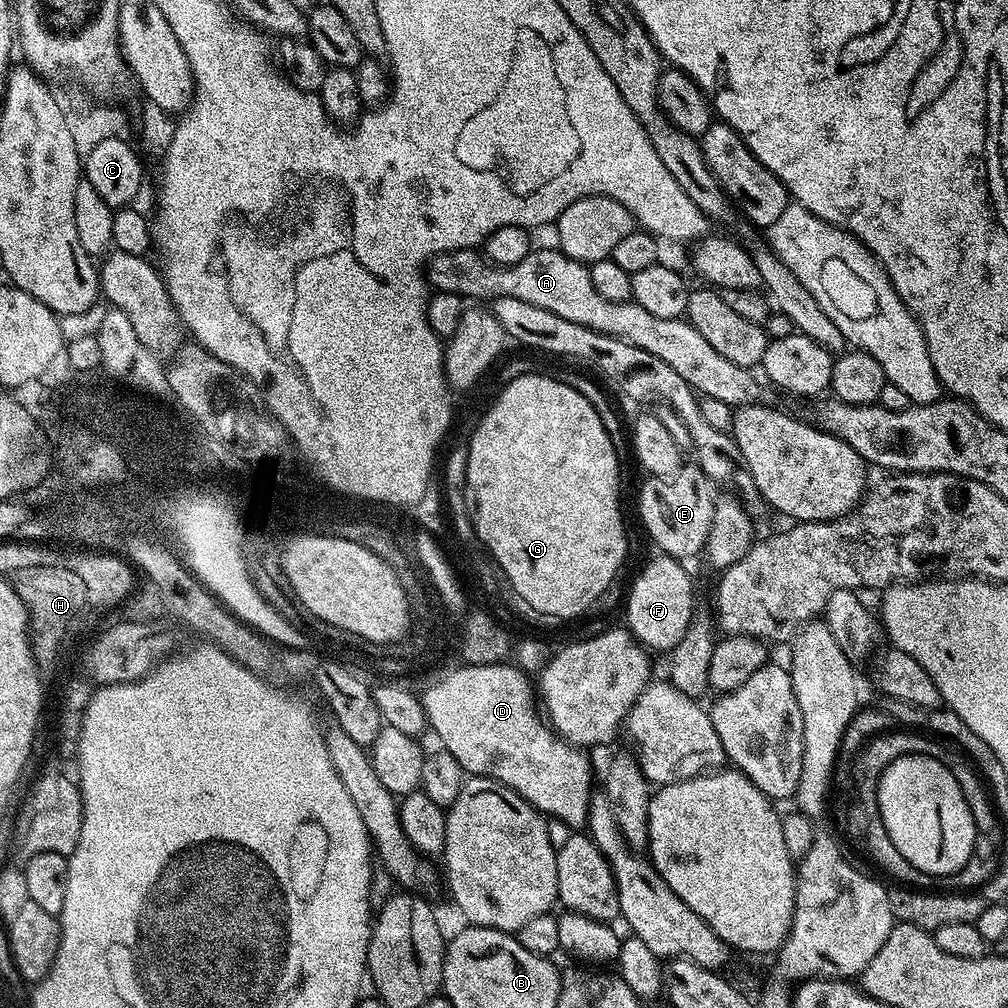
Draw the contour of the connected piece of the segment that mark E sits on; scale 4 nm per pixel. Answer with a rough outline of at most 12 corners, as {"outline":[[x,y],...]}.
{"outline":[[696,462],[640,488],[665,556],[700,556],[717,489]]}

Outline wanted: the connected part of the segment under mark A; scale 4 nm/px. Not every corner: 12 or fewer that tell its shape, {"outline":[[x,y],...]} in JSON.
{"outline":[[537,247],[497,267],[455,248],[428,261],[436,292],[518,298],[640,347],[701,397],[765,399],[687,319],[608,302],[588,265]]}

